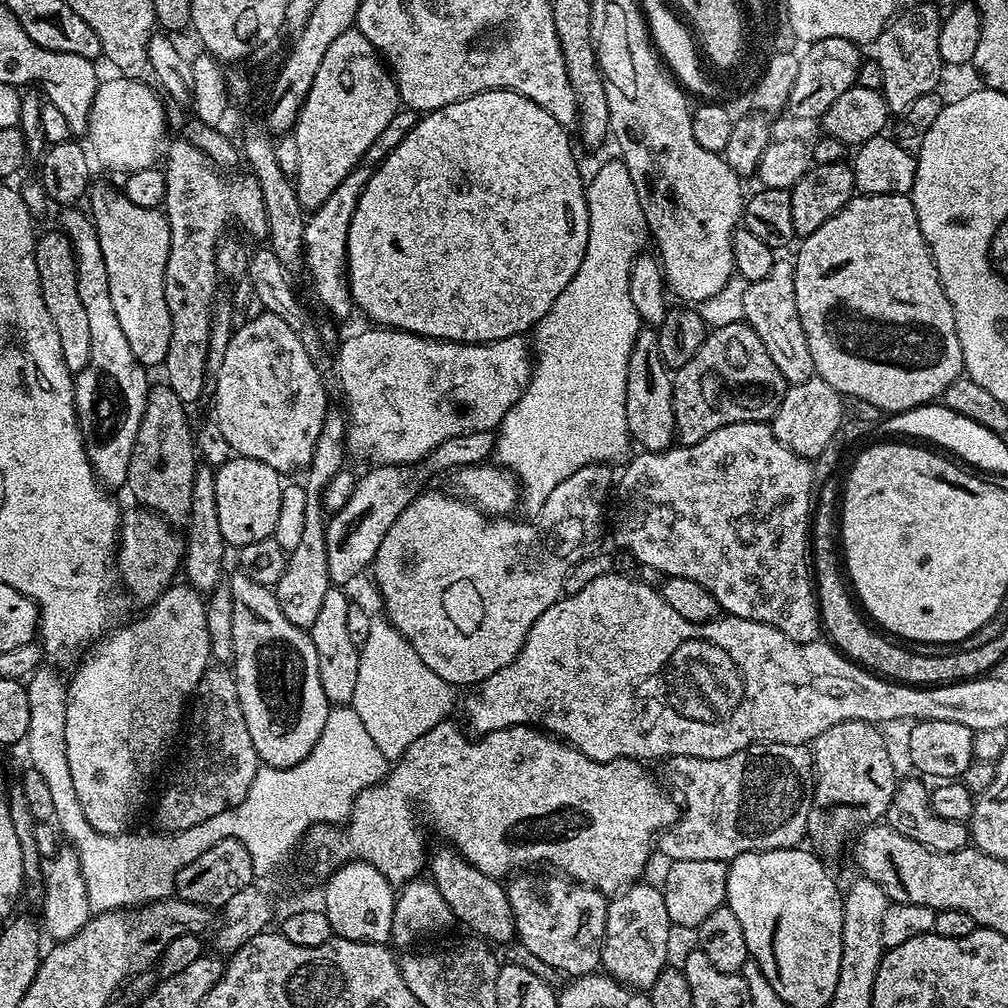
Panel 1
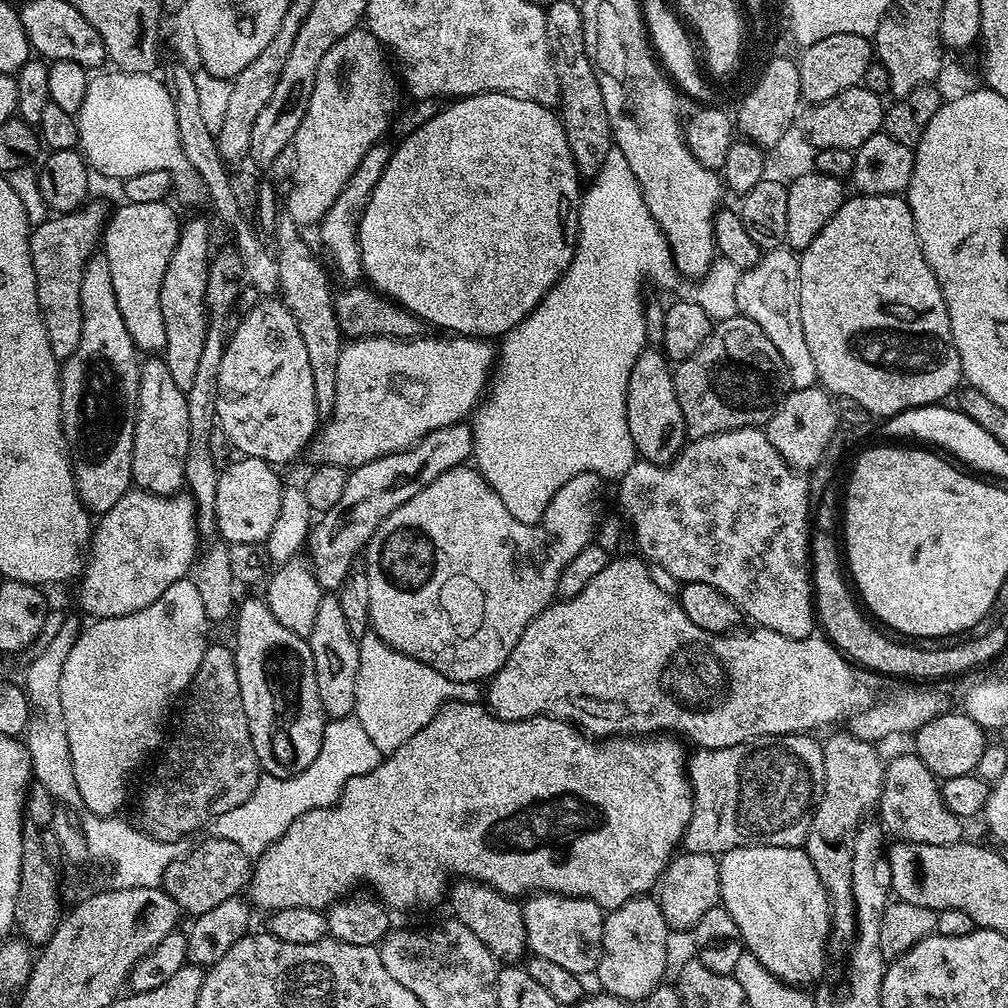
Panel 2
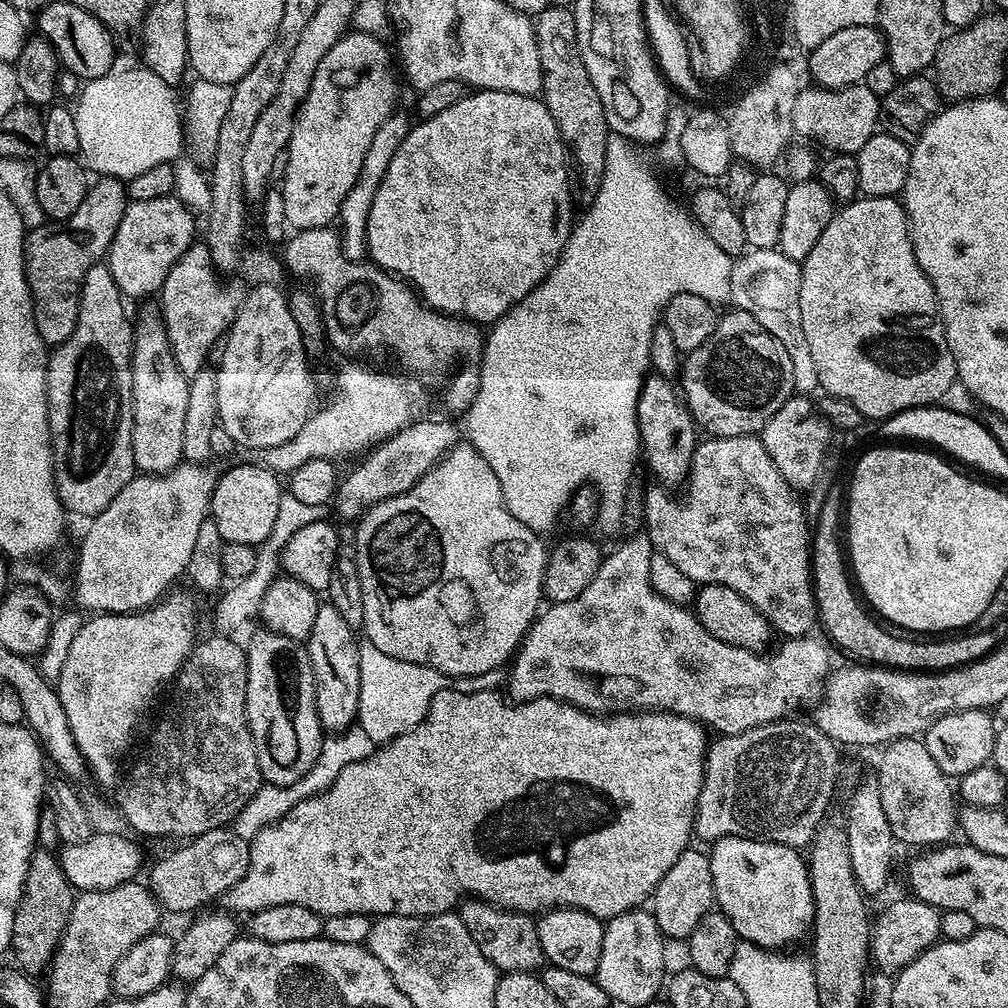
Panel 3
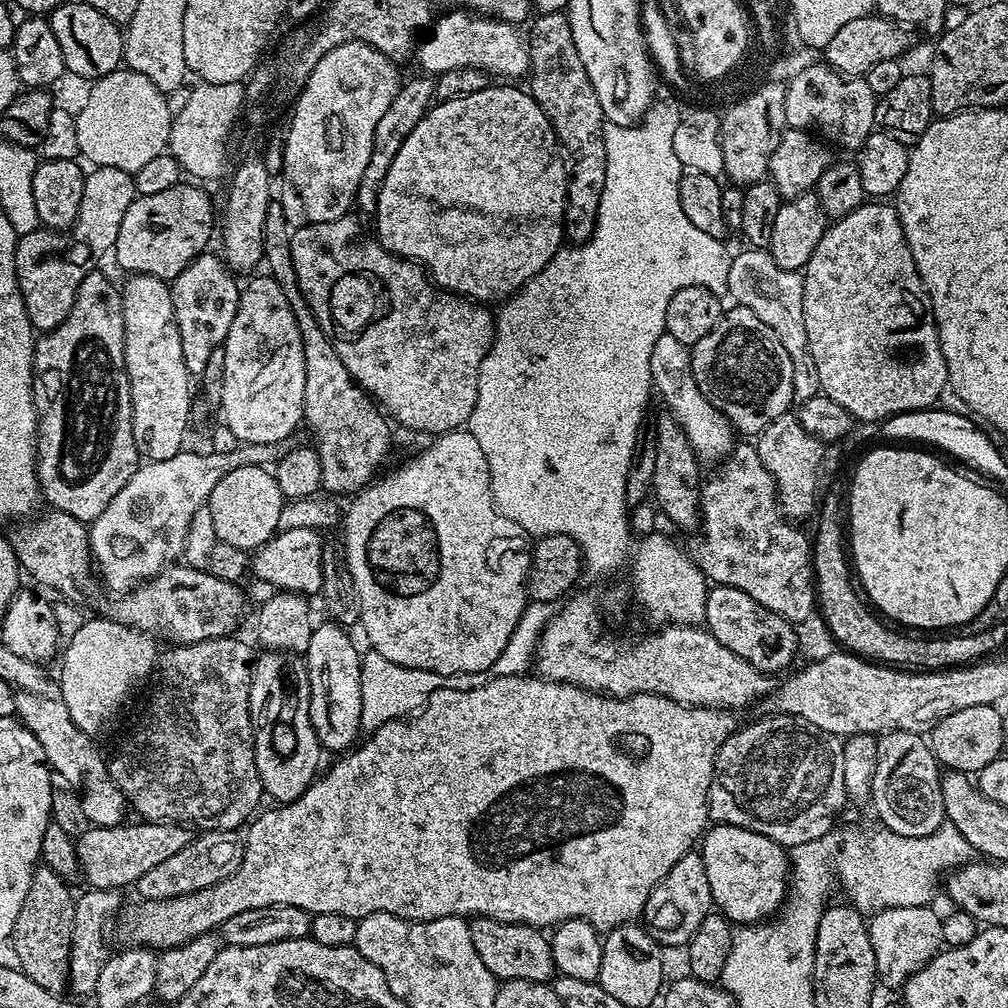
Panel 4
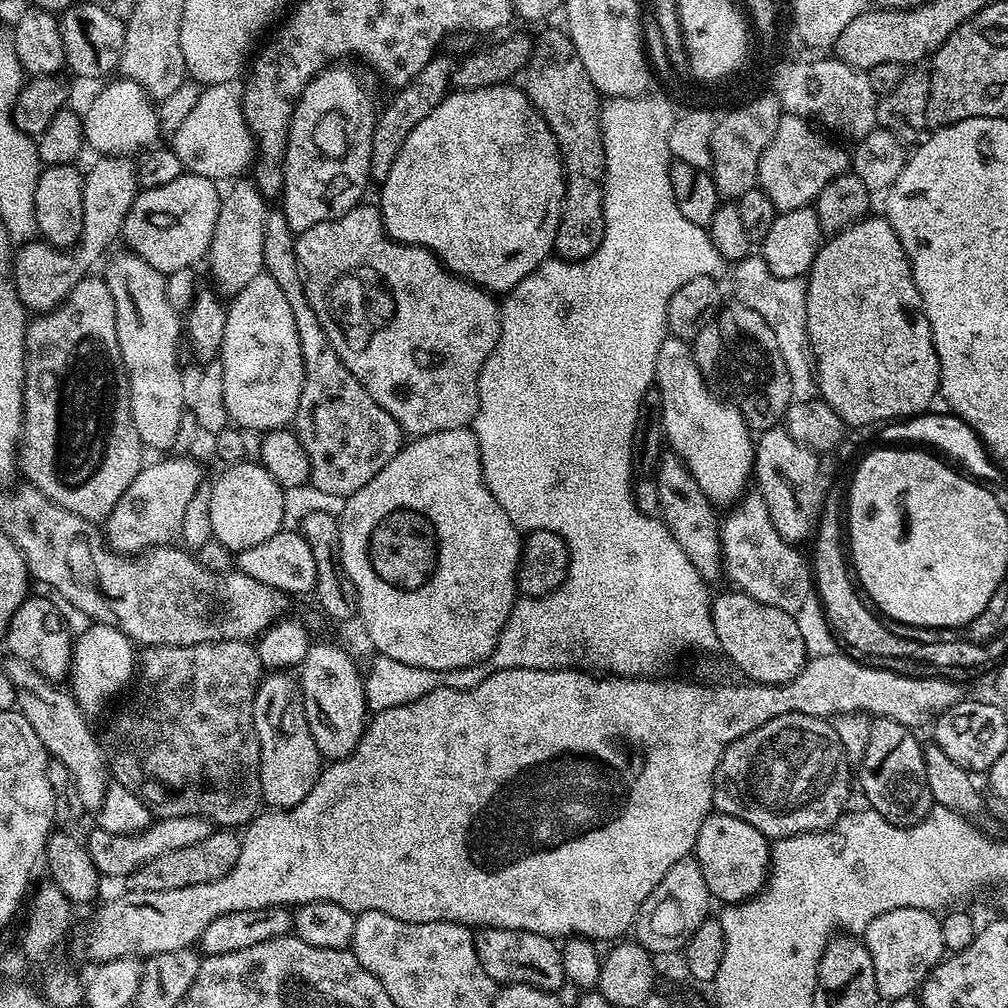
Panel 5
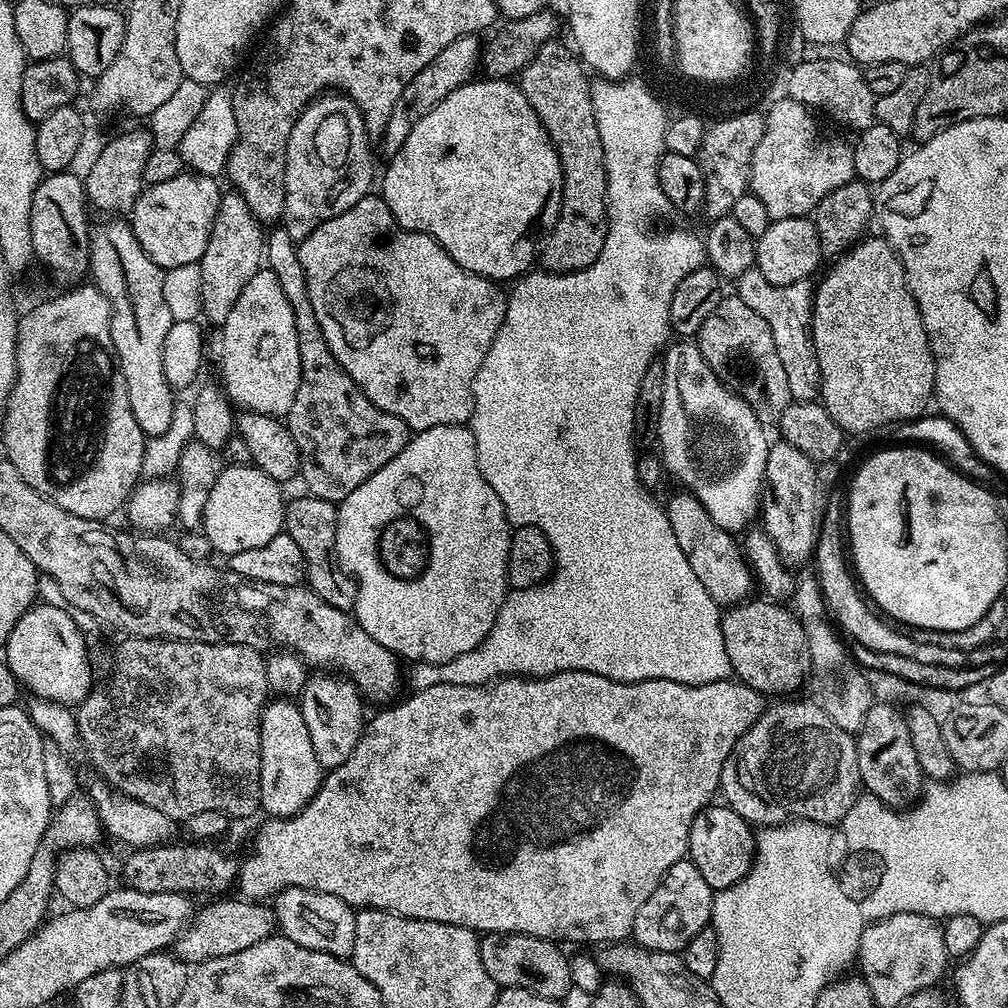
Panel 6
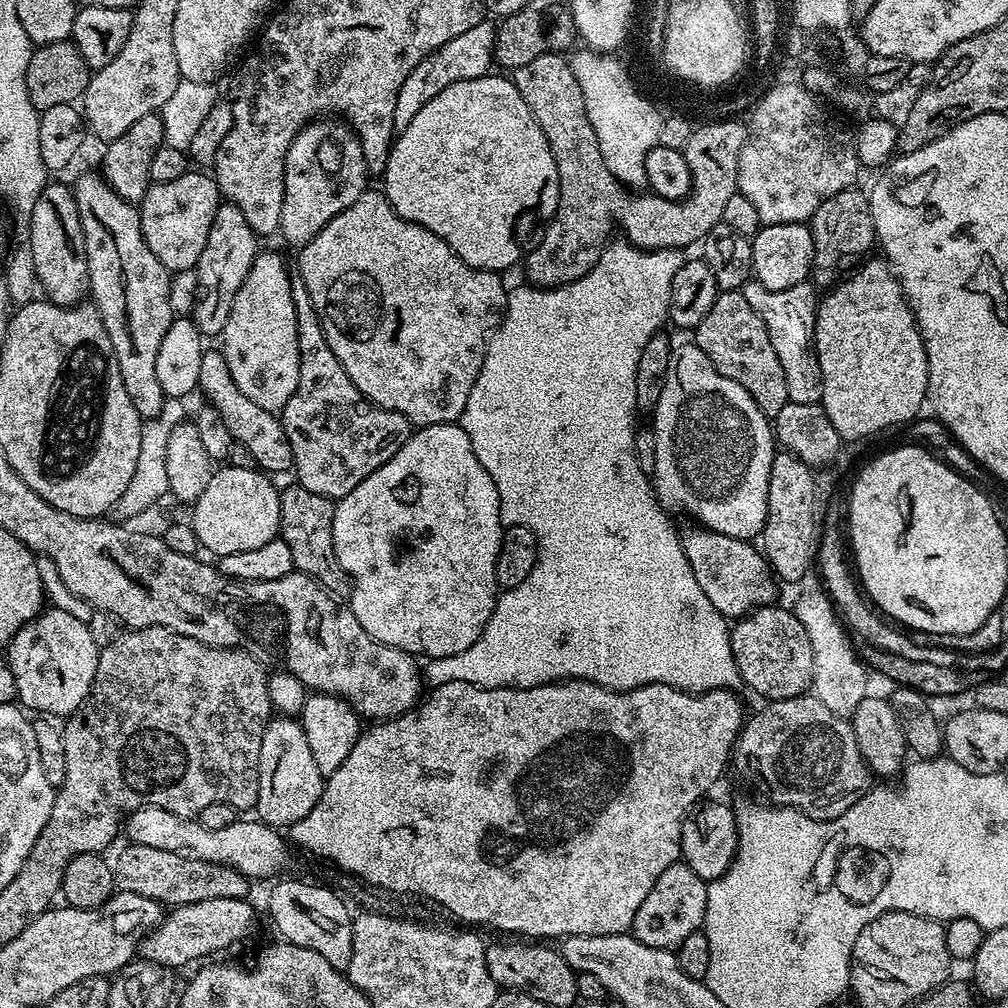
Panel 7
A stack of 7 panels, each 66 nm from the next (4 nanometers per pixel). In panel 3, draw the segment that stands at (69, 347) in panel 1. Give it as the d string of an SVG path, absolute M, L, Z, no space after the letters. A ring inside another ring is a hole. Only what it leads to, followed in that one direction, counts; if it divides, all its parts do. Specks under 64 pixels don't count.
M105 176L96 181L89 183L82 206L78 206L67 220L68 232L58 233L55 240L48 236L50 228L45 223L31 229L24 237L24 269L32 291L34 318L38 334L48 346L66 342L66 338L74 334L80 309L80 288L88 271L107 257L118 222L122 222L122 214L130 203L123 179Z

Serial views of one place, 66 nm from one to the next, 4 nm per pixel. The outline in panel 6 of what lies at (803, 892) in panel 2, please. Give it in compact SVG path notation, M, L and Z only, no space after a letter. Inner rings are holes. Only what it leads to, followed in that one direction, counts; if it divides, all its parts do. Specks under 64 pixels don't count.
M713 802L698 813L690 826L687 859L702 873L702 878L712 889L729 888L743 878L756 857L754 828L745 817L739 816L733 808L723 802Z

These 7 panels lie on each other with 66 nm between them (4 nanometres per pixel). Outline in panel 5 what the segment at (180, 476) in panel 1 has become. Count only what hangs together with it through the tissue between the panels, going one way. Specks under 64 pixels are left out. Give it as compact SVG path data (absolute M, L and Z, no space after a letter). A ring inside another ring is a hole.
M121 250L112 260L112 265L102 272L104 281L110 286L110 294L114 298L114 314L118 322L118 350L122 354L124 363L124 373L128 375L128 397L130 398L130 414L134 418L134 430L138 430L138 438L144 444L145 449L152 448L172 448L176 443L176 435L182 426L182 418L186 411L186 384L184 388L184 376L180 373L180 344L182 348L182 316L176 313L176 308L172 305L172 300L168 297L168 284L165 273L154 270L150 262L142 262L135 254L127 250Z

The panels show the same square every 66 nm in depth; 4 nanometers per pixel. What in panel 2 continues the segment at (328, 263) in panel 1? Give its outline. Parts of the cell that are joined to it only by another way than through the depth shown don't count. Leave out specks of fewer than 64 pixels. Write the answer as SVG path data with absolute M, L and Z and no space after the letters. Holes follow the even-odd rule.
M377 142L372 145L370 150L362 158L358 170L350 178L350 182L338 194L334 206L320 219L318 231L320 231L320 240L324 243L324 248L328 251L328 256L332 259L332 264L341 272L342 275L352 282L355 276L361 275L360 267L360 220L364 217L366 206L370 202L370 194L374 194L374 186L378 178L386 170L386 166L392 157L392 148L384 145L384 142Z

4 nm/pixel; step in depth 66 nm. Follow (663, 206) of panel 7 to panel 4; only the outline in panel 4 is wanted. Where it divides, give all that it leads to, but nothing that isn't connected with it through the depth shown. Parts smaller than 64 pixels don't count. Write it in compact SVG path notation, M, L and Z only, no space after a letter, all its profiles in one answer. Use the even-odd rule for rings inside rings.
M542 12L527 25L527 28L529 73L526 77L526 88L534 102L538 102L542 114L546 114L546 118L552 124L554 134L560 141L563 155L566 157L568 197L564 203L564 239L572 246L585 244L596 229L598 202L602 202L604 189L604 111L598 102L598 94L594 94L594 86L590 86L590 74L586 74L586 66L582 66L582 58L578 58L578 46L574 46L574 34L570 30L567 15L564 12ZM778 83L776 86L762 85L736 105L723 109L720 116L722 162L724 176L733 185L747 186L768 176L770 154L774 154L774 146L778 146L780 133L789 127L785 107L785 85Z

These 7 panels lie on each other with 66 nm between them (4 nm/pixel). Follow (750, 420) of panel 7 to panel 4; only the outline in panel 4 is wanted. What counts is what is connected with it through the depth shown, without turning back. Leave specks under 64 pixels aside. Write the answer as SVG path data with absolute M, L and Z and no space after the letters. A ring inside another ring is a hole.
M664 331L654 342L654 350L650 350L650 374L655 391L660 392L667 411L678 422L678 426L686 434L697 460L723 461L734 447L734 429L730 421L717 410L713 404L698 390L698 382L692 377L692 354L689 345L678 342L669 332Z

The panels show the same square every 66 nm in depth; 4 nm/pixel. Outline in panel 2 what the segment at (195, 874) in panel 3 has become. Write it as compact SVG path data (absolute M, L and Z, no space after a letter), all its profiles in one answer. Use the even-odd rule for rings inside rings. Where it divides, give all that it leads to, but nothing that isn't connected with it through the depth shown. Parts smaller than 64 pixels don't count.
M207 838L200 845L189 847L185 856L180 856L170 866L166 866L163 889L174 902L178 902L181 913L195 918L206 910L226 902L231 896L240 896L247 889L254 867L253 861L241 848L229 840Z

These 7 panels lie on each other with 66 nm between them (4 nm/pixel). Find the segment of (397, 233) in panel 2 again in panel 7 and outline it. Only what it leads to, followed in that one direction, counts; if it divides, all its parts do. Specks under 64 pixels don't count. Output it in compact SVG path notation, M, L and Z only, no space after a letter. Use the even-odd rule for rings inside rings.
M496 75L479 76L473 80L454 82L450 86L446 86L446 90L442 90L442 94L430 98L430 102L426 102L426 106L422 106L422 110L418 110L418 114L414 114L410 126L399 129L398 135L392 141L386 170L382 174L382 180L384 180L382 191L402 218L430 230L430 234L438 234L438 238L442 238L442 242L446 242L446 246L450 246L450 250L454 250L454 254L458 254L458 258L462 258L462 262L466 262L471 268L481 268L487 272L504 274L507 268L514 267L516 263L517 267L522 260L520 244L516 241L516 219L523 212L530 211L536 203L540 203L545 208L545 213L555 212L560 197L560 183L554 154L550 154L550 142L546 142L546 134L542 134L538 122L534 122L534 114L530 114L530 106L526 106L526 102L522 102L522 94L518 94L518 90L512 85L512 81L507 75Z

